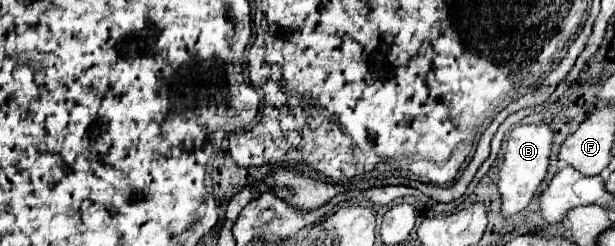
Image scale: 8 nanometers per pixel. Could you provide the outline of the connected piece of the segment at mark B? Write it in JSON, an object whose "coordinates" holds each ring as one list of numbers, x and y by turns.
{"coordinates":[[532,123,532,125,518,125,510,137,508,137,508,147,504,155,504,165,500,169,500,181,498,189,502,195,502,215,514,215,522,211,534,193,538,191,540,183,544,181,548,167,550,167,550,153,552,153,552,141,554,133,550,125,546,123]]}

